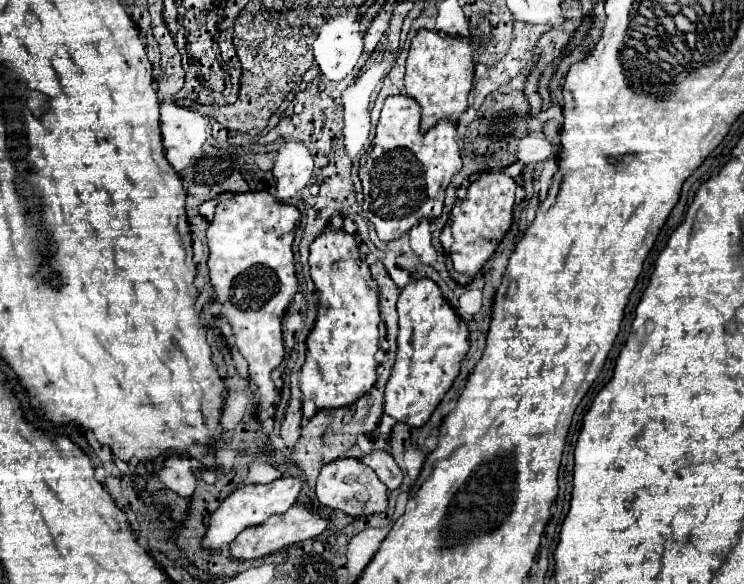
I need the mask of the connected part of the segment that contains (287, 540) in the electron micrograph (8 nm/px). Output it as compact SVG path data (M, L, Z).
M294 504L290 510L286 510L284 514L272 516L268 522L264 522L264 526L256 526L256 530L244 530L236 536L236 540L230 542L230 558L244 562L244 560L256 560L268 554L274 554L282 548L288 548L292 544L316 538L318 534L322 534L328 526L328 520L312 514L310 510L306 510L302 504Z

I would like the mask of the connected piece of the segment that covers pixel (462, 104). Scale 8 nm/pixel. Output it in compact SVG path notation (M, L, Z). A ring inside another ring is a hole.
M482 18L474 36L448 36L436 30L418 30L406 60L406 94L422 106L420 130L432 128L440 118L448 116L458 120L462 110L468 106L468 94L472 90L474 66L480 58L480 48L488 48L492 40L492 24Z

